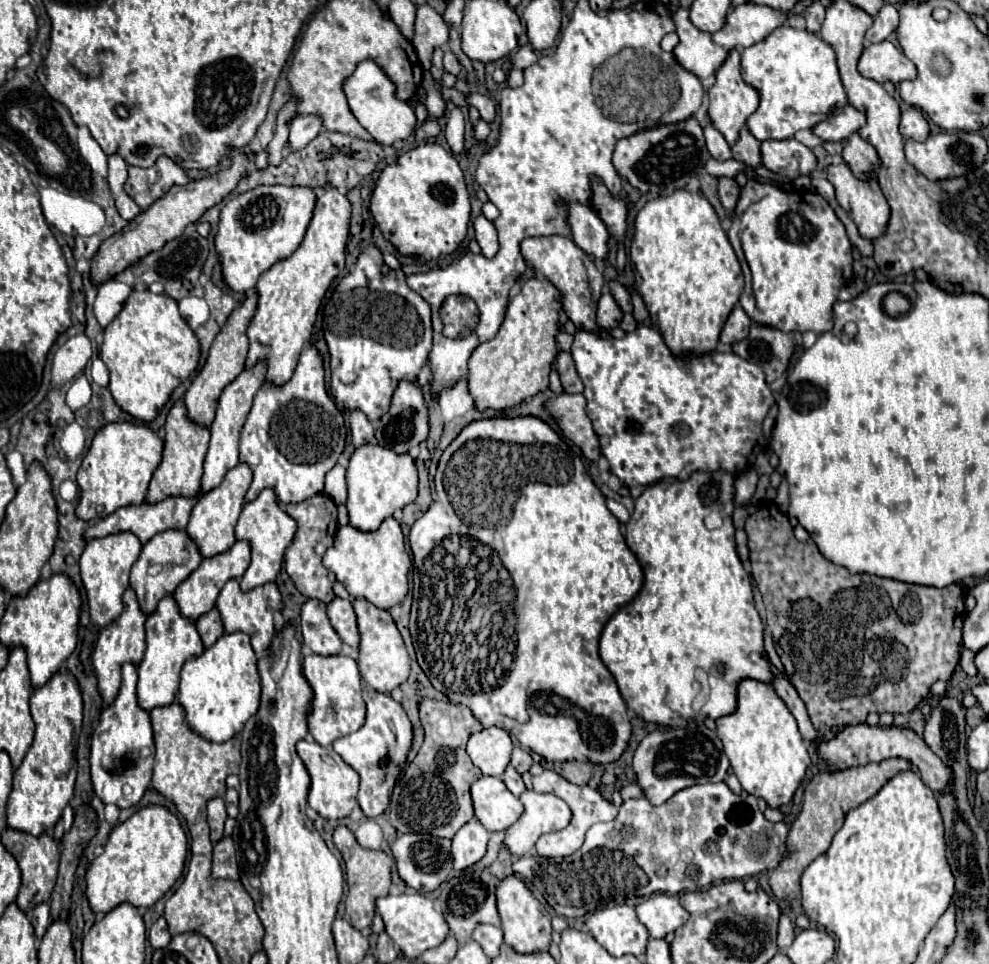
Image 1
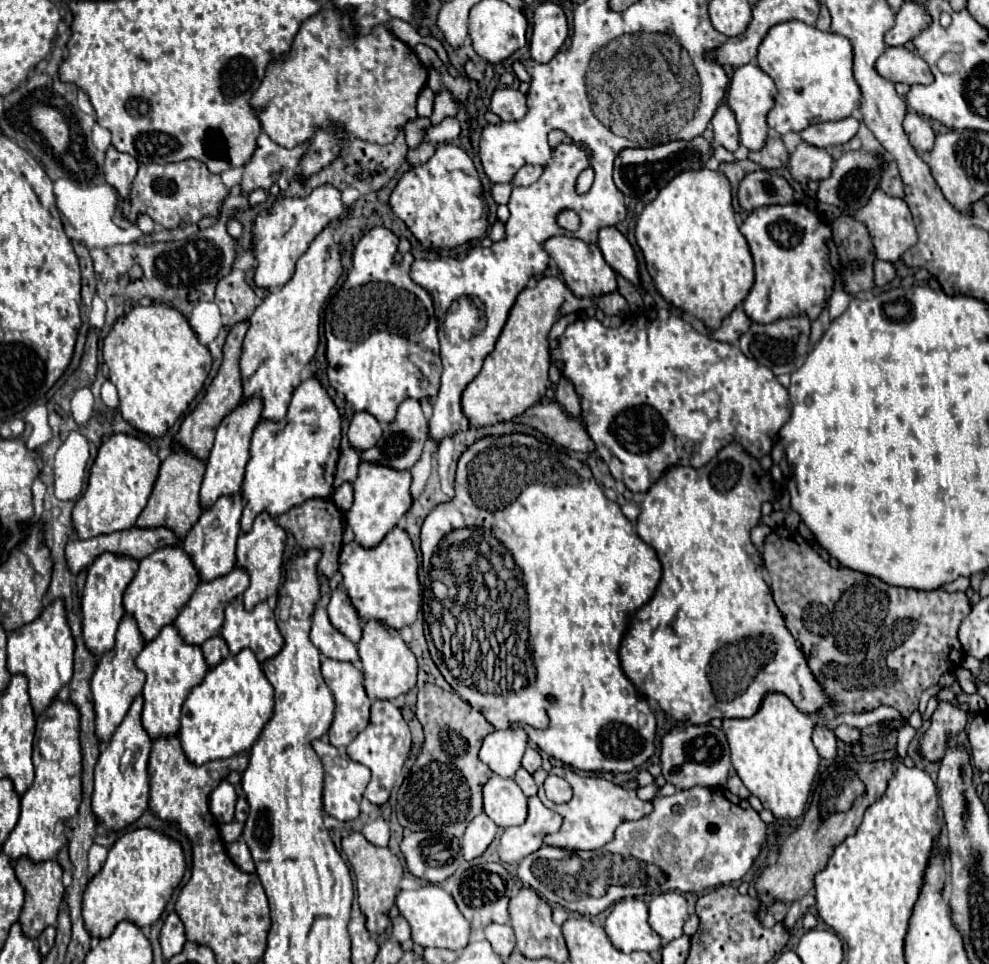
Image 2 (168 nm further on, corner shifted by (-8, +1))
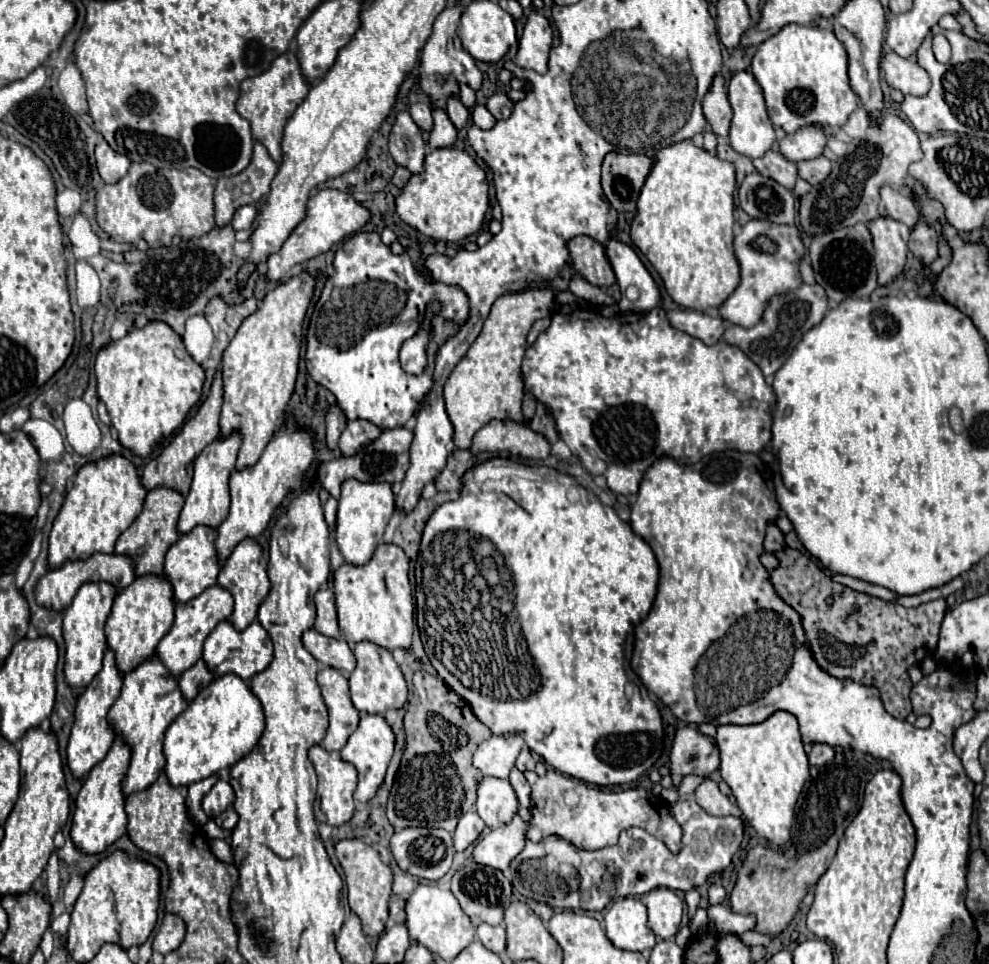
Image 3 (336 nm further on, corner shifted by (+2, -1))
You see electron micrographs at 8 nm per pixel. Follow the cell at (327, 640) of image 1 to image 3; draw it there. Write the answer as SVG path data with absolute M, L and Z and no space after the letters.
M314 628L308 630L304 634L304 646L306 650L322 664L342 670L342 672L352 672L356 668L356 658L352 654L352 650L348 648L348 644L344 640L336 640L336 638L328 638L320 632L316 632Z

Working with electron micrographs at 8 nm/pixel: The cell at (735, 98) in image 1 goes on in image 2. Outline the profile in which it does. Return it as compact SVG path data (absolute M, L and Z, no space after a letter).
M750 62L734 70L734 76L728 86L726 104L734 112L738 128L740 128L740 144L748 150L760 150L764 146L764 140L768 138L768 126L766 126L766 114L774 104L776 86L768 74L764 74L758 64Z

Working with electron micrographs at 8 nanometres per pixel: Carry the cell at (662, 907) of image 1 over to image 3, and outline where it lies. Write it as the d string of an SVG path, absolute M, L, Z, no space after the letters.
M656 888L644 898L648 908L648 926L658 938L674 938L682 922L682 900L670 888Z

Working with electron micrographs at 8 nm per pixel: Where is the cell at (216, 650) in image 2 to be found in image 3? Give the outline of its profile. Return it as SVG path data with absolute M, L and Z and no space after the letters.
M198 660L190 670L186 670L180 680L178 680L178 686L180 686L180 692L182 696L190 702L198 696L200 690L204 690L210 682L214 680L214 674L206 668L204 660Z

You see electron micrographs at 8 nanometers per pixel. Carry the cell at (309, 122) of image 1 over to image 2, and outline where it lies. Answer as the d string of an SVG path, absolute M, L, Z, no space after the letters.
M264 132L258 138L258 148L252 156L252 160L246 164L242 174L242 188L250 192L252 188L262 186L264 190L270 190L270 186L276 182L276 174L286 170L298 170L300 160L310 148L310 140L294 146L284 148L276 142L272 142Z

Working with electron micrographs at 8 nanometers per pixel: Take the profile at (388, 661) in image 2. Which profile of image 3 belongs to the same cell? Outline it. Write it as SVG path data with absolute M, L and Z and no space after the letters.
M358 642L354 656L358 660L356 670L350 676L350 696L354 708L366 714L382 714L390 708L402 708L408 698L408 688L392 654L388 650L382 650L380 646L374 646L372 642Z

